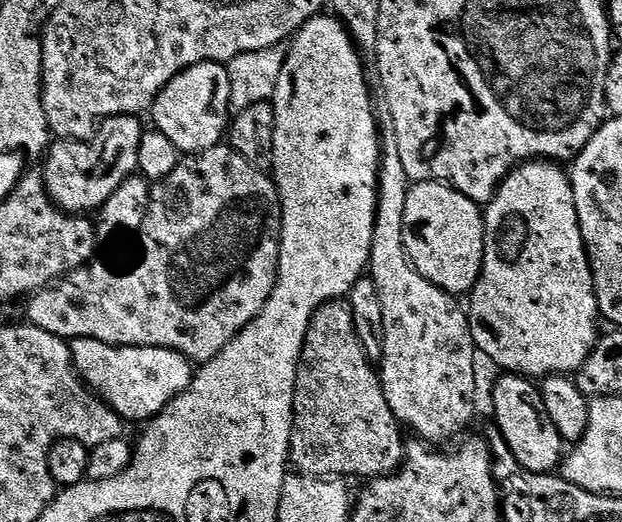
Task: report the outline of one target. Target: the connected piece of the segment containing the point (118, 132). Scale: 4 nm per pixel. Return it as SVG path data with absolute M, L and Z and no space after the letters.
M122 115L120 117L107 117L100 122L99 128L93 134L95 143L90 141L75 141L72 139L57 139L50 144L47 150L45 161L45 181L43 180L43 189L47 194L48 200L53 200L58 210L69 213L89 213L92 214L98 210L101 205L111 199L111 195L116 191L118 182L105 181L113 172L118 173L118 178L125 179L137 169L137 156L139 155L139 143L143 126L142 118L137 115Z

